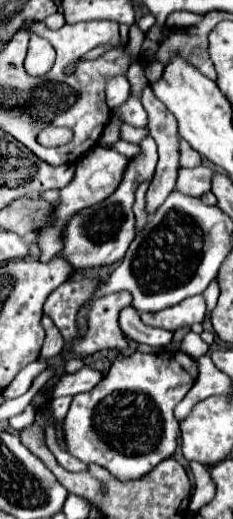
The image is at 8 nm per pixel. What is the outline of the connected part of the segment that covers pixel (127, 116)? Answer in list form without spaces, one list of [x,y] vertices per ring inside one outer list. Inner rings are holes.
[[[132,96],[126,100],[124,106],[114,110],[114,116],[122,118],[126,124],[136,126],[136,128],[146,128],[148,124],[148,114],[144,112],[144,106],[140,104],[138,98],[132,98]]]

